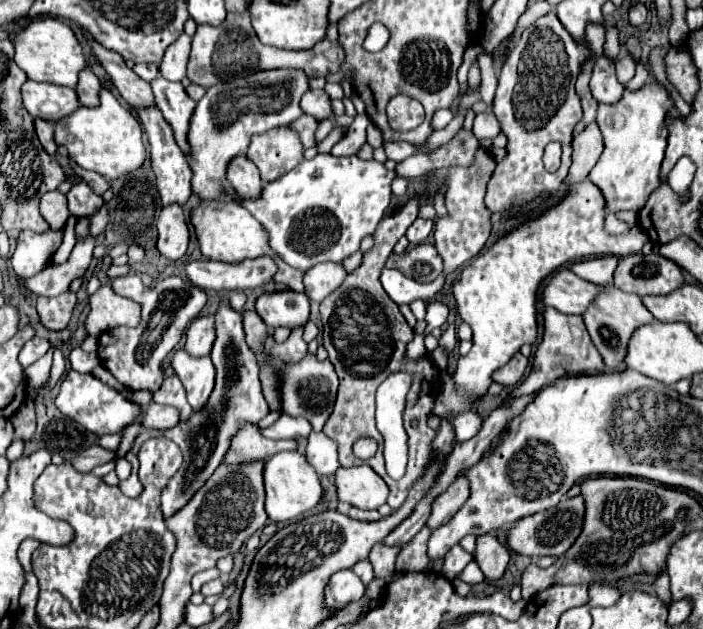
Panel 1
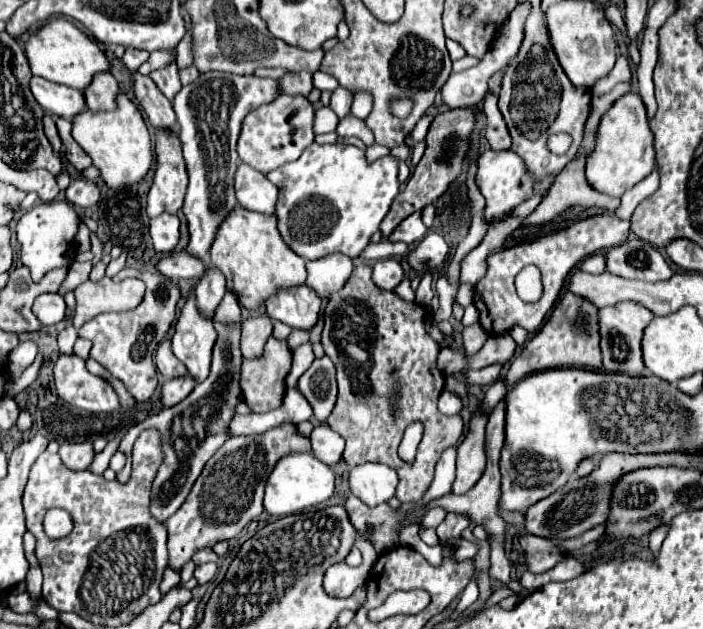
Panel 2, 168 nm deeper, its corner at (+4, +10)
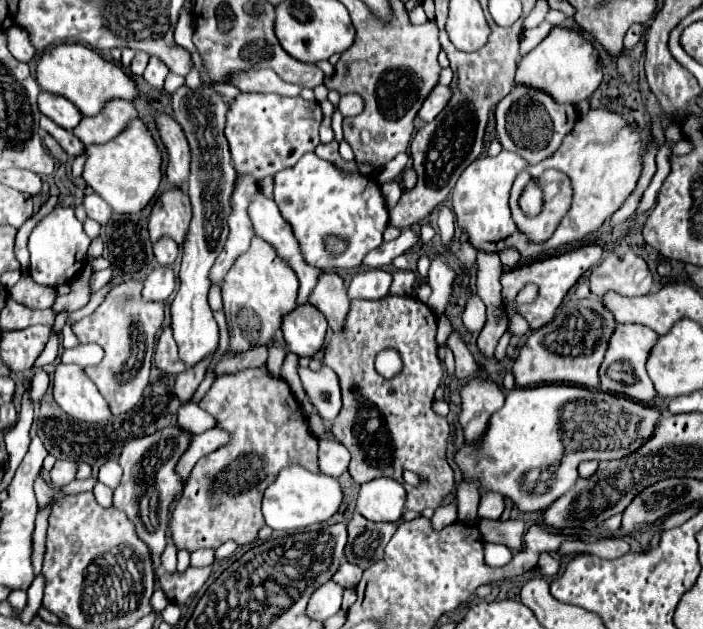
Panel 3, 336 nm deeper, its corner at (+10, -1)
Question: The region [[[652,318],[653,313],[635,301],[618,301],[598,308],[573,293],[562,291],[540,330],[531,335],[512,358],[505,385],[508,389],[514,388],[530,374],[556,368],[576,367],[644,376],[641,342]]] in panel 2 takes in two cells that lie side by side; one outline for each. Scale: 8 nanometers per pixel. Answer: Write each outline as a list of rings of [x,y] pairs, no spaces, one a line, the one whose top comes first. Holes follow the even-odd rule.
[[[562,291],[540,330],[528,338],[512,358],[505,377],[508,389],[518,381],[537,372],[556,368],[586,368],[602,370],[602,354],[598,330],[598,307],[566,291]]]
[[[631,300],[618,301],[615,305],[598,308],[602,370],[605,370],[605,372],[630,374],[630,376],[646,375],[642,359],[641,342],[644,329],[652,321],[652,318],[654,318],[654,315],[649,309]]]

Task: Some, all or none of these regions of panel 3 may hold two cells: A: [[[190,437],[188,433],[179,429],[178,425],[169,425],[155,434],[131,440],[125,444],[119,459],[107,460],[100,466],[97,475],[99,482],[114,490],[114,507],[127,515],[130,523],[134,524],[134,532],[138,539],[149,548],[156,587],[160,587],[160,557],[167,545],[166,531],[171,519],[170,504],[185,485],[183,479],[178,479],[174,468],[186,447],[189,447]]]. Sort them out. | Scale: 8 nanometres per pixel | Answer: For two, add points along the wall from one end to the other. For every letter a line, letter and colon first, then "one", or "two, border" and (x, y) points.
A: two, border (118, 459), (121, 478), (114, 491)

